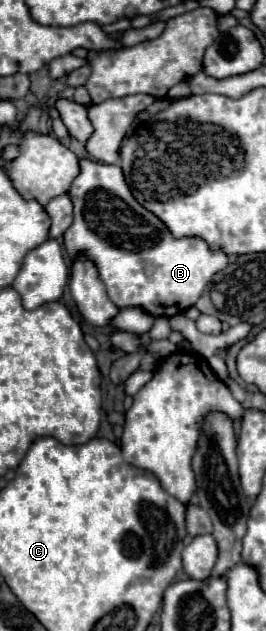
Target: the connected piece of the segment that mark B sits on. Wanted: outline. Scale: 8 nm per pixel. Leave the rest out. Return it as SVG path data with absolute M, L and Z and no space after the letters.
M80 159L80 175L72 181L68 195L74 205L74 223L64 233L64 247L70 257L88 253L116 307L138 305L154 317L174 317L192 307L212 275L228 265L228 257L222 251L210 251L200 237L176 241L168 227L132 197L118 165Z

